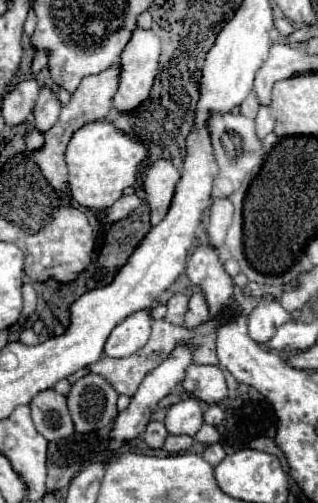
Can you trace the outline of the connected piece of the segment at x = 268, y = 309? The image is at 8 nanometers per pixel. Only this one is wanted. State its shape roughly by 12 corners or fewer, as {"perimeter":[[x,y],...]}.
{"perimeter":[[280,302],[258,304],[248,316],[248,334],[266,344],[290,320]]}

